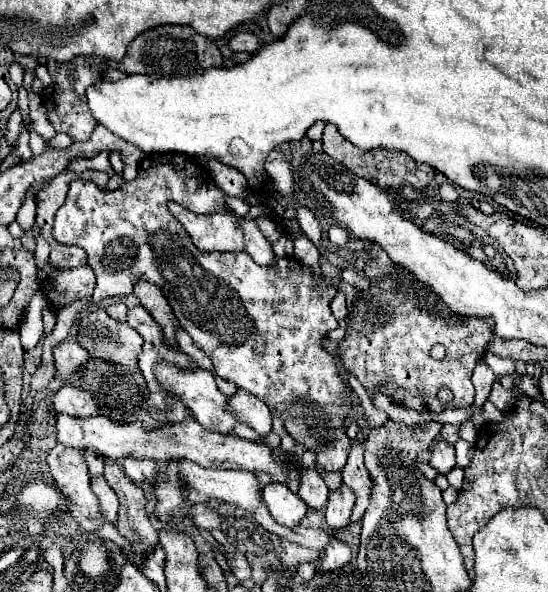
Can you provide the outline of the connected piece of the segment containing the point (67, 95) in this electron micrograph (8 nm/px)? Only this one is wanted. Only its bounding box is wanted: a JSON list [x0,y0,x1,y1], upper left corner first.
[42,56,102,140]

